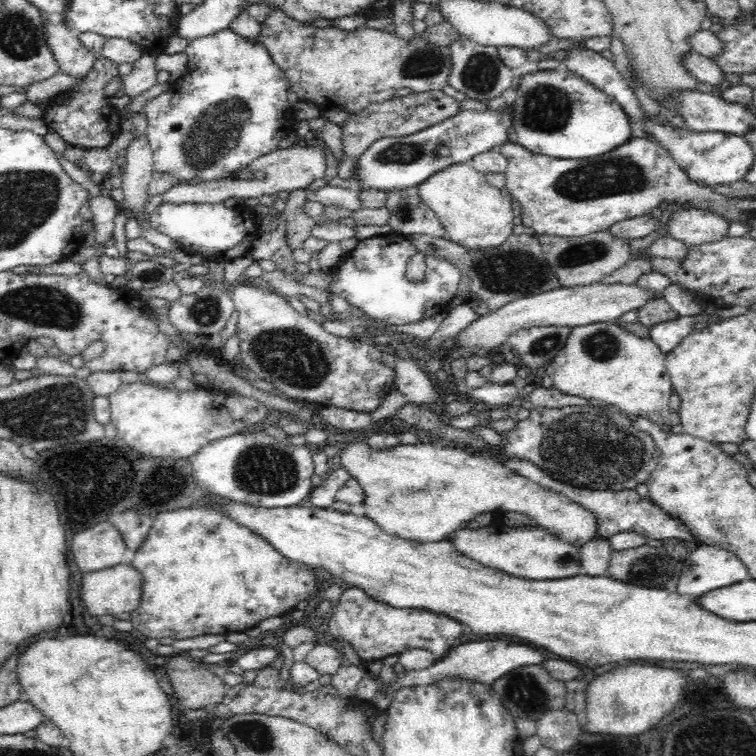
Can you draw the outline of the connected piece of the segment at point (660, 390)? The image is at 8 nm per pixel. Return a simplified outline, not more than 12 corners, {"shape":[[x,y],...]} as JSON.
{"shape":[[614,321],[573,327],[544,388],[658,426],[666,355]]}

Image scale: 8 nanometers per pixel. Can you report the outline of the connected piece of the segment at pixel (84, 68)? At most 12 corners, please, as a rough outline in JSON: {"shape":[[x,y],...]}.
{"shape":[[44,23],[63,73],[85,77],[96,56],[65,24]]}

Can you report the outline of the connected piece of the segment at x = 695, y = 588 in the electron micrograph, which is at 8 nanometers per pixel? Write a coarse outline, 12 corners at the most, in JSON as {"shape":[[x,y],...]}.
{"shape":[[700,544],[676,591],[695,600],[749,578],[734,553]]}

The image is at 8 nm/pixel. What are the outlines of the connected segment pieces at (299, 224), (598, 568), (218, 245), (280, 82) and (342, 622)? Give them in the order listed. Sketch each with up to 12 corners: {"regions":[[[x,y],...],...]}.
{"regions":[[[304,188],[292,190],[283,210],[291,251],[313,236],[316,220],[303,211]],[[596,538],[580,547],[581,571],[602,576],[614,550]],[[162,203],[150,226],[212,261],[261,234],[245,204]],[[189,41],[144,102],[156,172],[226,179],[296,130],[265,44]],[[343,588],[328,632],[365,663],[413,648],[440,661],[465,628]]]}

